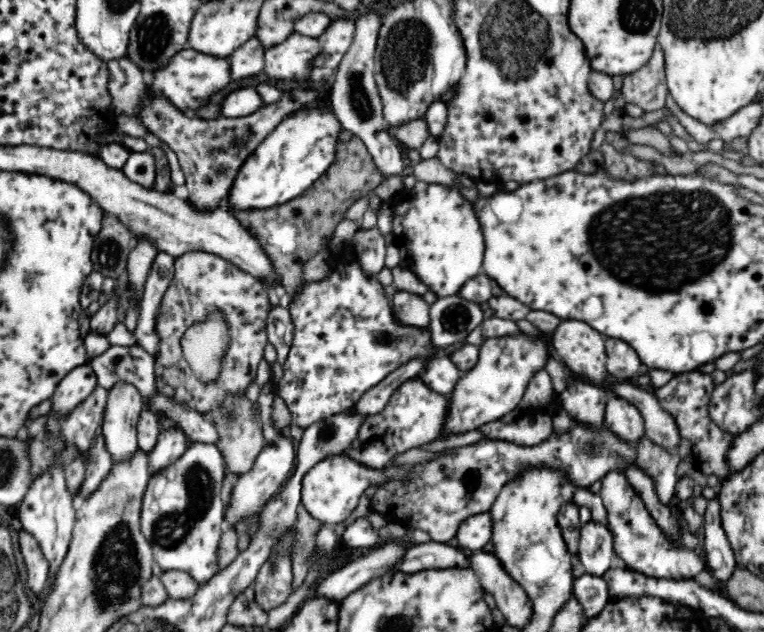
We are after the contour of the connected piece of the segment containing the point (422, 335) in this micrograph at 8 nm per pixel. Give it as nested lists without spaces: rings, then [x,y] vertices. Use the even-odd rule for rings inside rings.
[[[352,255],[350,256],[337,256],[332,259],[331,263],[332,268],[332,274],[329,278],[322,280],[320,282],[311,282],[306,283],[302,288],[301,291],[293,298],[293,301],[289,304],[292,315],[292,320],[294,321],[294,338],[292,341],[292,346],[290,347],[287,359],[283,363],[284,367],[284,376],[280,380],[280,383],[278,384],[278,388],[276,391],[276,395],[280,396],[280,398],[283,398],[286,402],[286,405],[288,405],[288,409],[290,409],[290,412],[292,412],[292,423],[291,425],[295,425],[300,427],[301,429],[306,429],[308,426],[311,426],[312,424],[318,423],[319,421],[322,421],[324,418],[339,414],[340,412],[344,412],[351,407],[354,408],[354,406],[357,403],[357,400],[360,400],[360,397],[367,391],[370,390],[374,385],[378,384],[381,380],[384,380],[388,374],[390,374],[393,370],[396,370],[400,368],[401,365],[405,365],[408,360],[412,360],[412,358],[418,358],[418,356],[426,356],[428,354],[428,350],[432,350],[432,343],[430,343],[430,333],[428,333],[428,327],[423,329],[418,329],[418,327],[406,327],[404,325],[398,325],[398,321],[394,319],[394,315],[392,314],[392,303],[391,299],[388,299],[384,297],[384,290],[382,289],[383,286],[380,285],[380,282],[377,279],[377,275],[372,275],[371,277],[368,277],[368,275],[364,274],[364,271],[362,271],[362,267],[358,265],[358,261],[356,261],[356,258],[354,258]]]

